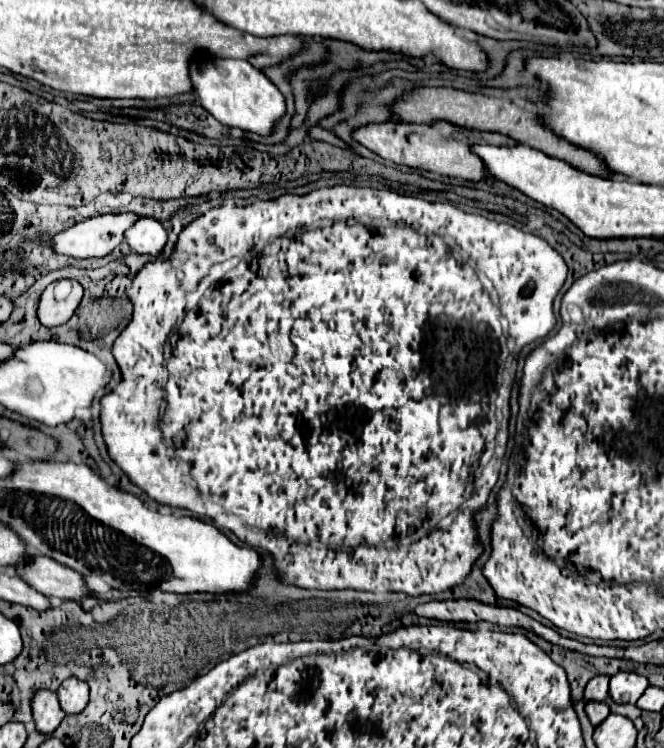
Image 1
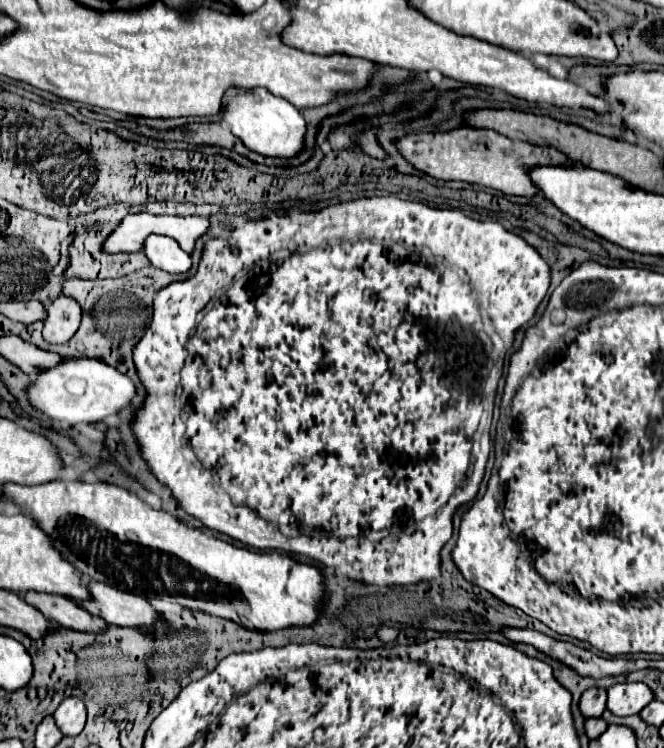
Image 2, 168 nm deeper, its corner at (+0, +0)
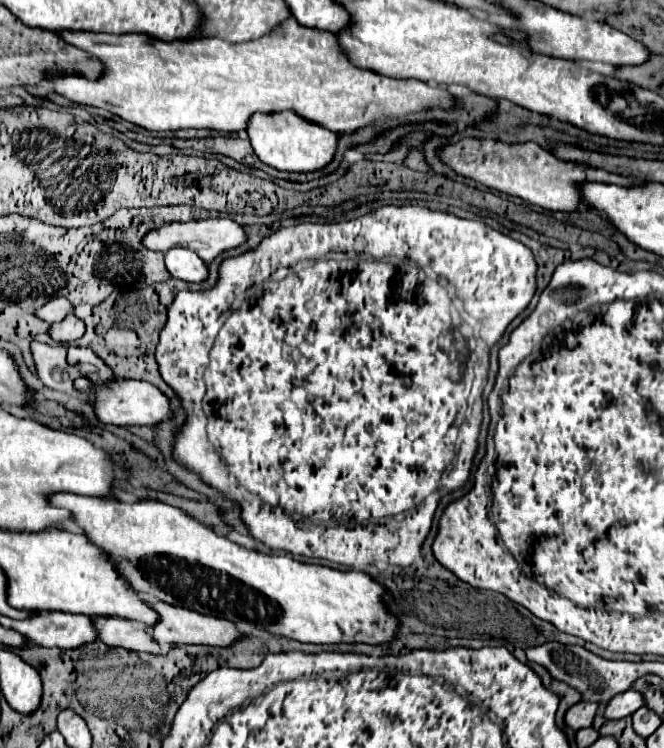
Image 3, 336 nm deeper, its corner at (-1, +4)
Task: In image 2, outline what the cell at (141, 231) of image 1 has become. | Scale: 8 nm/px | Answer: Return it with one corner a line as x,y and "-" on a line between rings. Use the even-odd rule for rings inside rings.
148,236
148,240
144,242
144,254
152,262
152,266
166,270
170,274
184,274
192,268
190,254
186,254
176,244
176,240
168,236

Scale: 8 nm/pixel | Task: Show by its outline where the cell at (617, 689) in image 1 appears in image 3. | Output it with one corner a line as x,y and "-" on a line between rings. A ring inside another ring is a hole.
631,688
631,690
627,690
627,692
621,692
619,696
613,696
613,698
607,702
605,718
609,718
609,720
619,720
619,718
631,716
631,714
633,714
635,710
639,710
643,704
645,704
643,694

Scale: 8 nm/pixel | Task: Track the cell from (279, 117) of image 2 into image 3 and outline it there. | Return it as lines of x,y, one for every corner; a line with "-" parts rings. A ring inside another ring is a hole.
293,110
253,114
247,122
247,136
261,162
287,172
313,172
323,168
327,162
331,162
337,144
335,132
301,118

